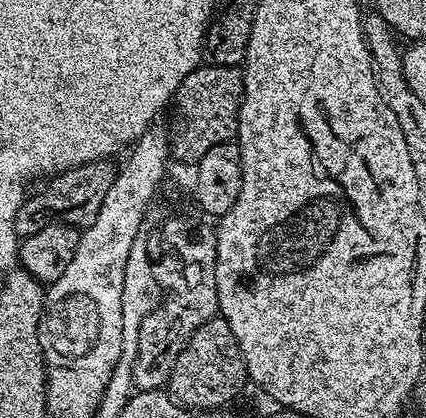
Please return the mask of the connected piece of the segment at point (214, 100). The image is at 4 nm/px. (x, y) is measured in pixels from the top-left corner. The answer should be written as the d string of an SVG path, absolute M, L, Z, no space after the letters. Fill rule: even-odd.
M213 64L195 68L193 74L189 74L185 82L181 82L179 91L173 97L175 117L169 123L170 155L183 164L195 166L201 158L205 158L208 150L213 150L213 146L234 141L239 131L239 101L242 98L243 73L238 67L222 68L220 64Z

